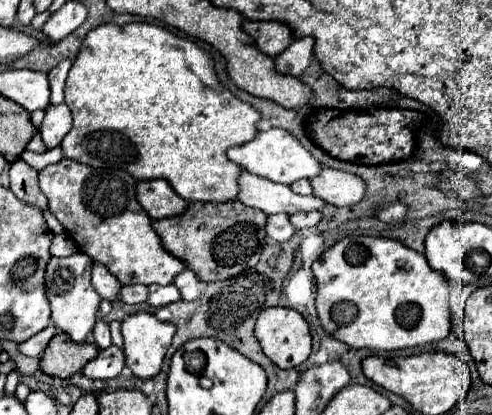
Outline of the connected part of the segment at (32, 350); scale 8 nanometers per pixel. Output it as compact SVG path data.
M50 325L50 327L46 327L46 329L42 329L40 333L32 335L30 339L18 343L18 351L20 351L22 355L26 355L26 357L40 357L40 355L44 353L48 341L50 341L56 333L58 333L58 329L56 329L54 325Z

